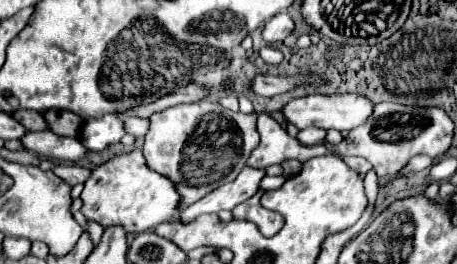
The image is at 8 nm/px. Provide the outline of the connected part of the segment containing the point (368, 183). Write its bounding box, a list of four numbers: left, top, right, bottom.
[365,171,379,205]

